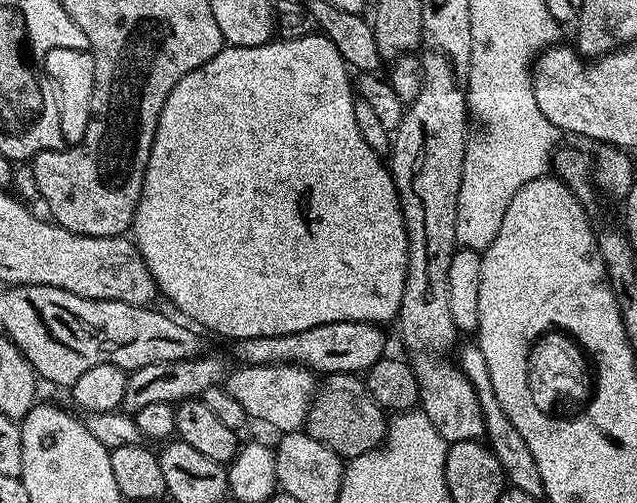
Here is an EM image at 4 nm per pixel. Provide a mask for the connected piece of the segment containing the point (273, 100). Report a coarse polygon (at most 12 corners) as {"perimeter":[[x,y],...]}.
{"perimeter":[[321,32],[169,92],[133,241],[223,338],[394,323],[409,240]]}

